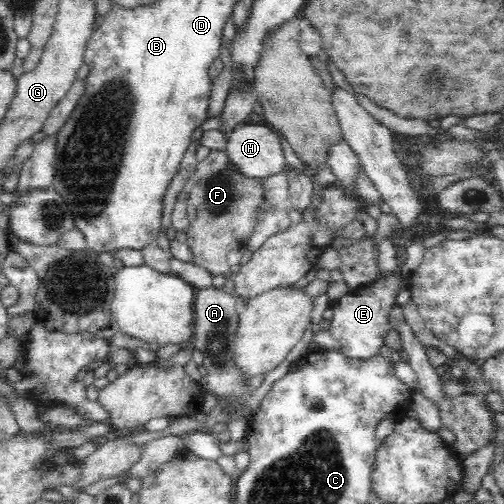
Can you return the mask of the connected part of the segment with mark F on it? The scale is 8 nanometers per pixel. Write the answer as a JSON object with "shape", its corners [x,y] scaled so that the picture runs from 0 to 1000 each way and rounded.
{"shape":[[[446,296],[419,298],[407,315],[389,325],[373,359],[371,393],[389,415],[389,429],[369,464],[369,482],[385,506],[389,528],[409,532],[423,550],[456,550],[458,528],[448,516],[452,500],[488,490],[518,417],[530,411],[522,361],[522,353],[484,349],[470,337]]]}

